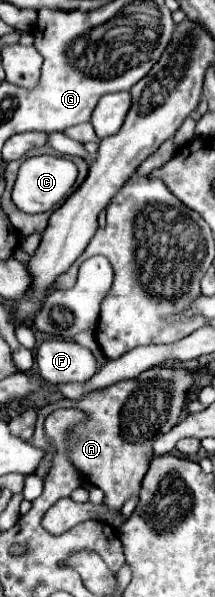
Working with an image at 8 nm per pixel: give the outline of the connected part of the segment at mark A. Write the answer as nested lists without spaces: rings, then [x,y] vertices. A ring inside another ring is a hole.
[[[152,368],[142,372],[138,378],[122,380],[104,390],[90,392],[88,396],[72,402],[58,400],[46,404],[38,410],[38,420],[32,436],[32,444],[38,446],[38,428],[42,428],[44,418],[56,408],[80,408],[86,420],[72,426],[66,438],[68,460],[74,464],[82,476],[104,492],[104,506],[110,510],[120,510],[126,498],[138,496],[140,482],[148,470],[152,454],[152,440],[166,434],[180,418],[192,384],[196,382],[196,370],[176,370],[176,368]]]

